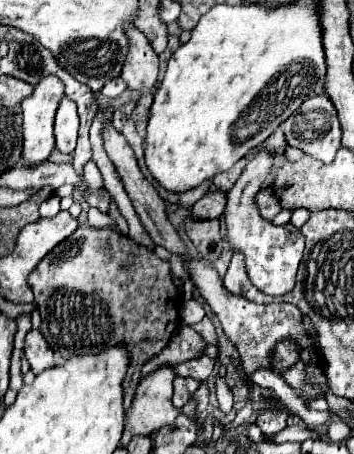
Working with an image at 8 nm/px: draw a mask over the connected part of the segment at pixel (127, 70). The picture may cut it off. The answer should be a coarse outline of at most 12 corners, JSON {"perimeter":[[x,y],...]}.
{"perimeter":[[131,23],[129,55],[121,77],[141,91],[135,123],[147,121],[153,103],[159,57]]}

